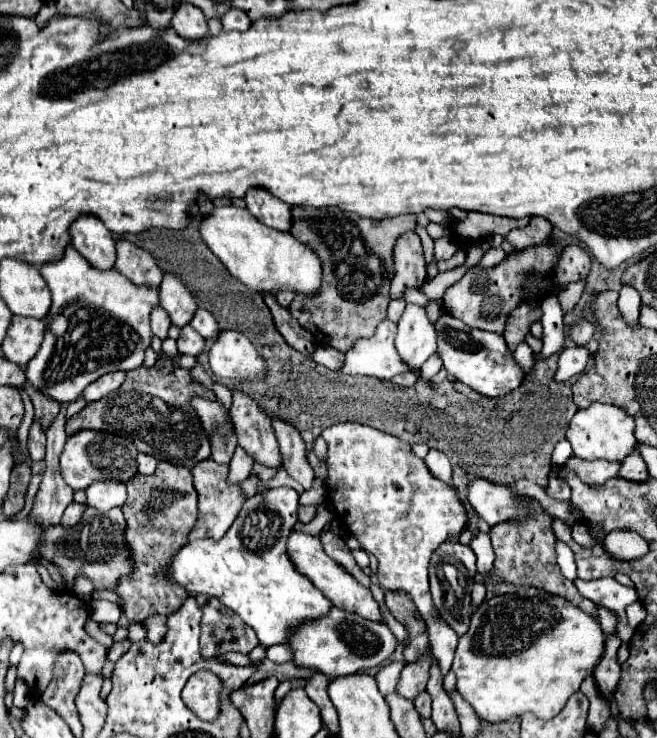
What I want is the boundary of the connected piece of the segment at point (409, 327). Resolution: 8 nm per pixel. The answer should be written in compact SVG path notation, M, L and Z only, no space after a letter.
M406 304L406 310L398 322L396 350L400 358L412 368L420 368L436 350L436 330L424 308Z

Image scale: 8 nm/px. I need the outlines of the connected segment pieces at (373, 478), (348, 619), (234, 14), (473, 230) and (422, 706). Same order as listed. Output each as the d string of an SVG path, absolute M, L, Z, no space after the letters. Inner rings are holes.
M346 422L336 424L328 430L324 430L324 440L328 442L328 484L330 484L330 498L336 508L338 518L348 526L348 530L356 536L360 546L366 548L366 552L374 554L378 560L378 582L384 590L404 590L412 596L416 608L420 610L422 618L428 624L428 636L432 644L432 654L436 656L442 674L446 674L454 660L454 650L458 644L456 632L444 622L436 620L434 614L434 602L428 588L428 562L432 552L446 542L448 538L454 538L460 534L468 522L468 510L466 504L460 500L460 494L450 484L434 478L430 470L426 468L424 460L416 458L410 452L410 446L398 438L392 438L386 432L374 430L370 426Z
M332 608L328 616L302 624L288 644L294 650L294 662L298 666L316 668L330 678L366 672L368 668L374 668L388 660L398 646L394 634L386 624L366 620L340 608Z
M232 8L224 14L222 18L222 26L224 30L238 30L238 32L246 32L250 28L250 18L240 10L240 8Z
M468 212L466 220L456 222L454 230L462 236L462 238L470 238L470 240L480 240L486 238L490 234L500 234L506 236L512 228L524 228L528 226L530 218L502 218L502 216L490 216L490 214L482 214L482 212Z
M424 690L422 694L418 694L418 696L416 696L414 706L416 706L416 710L418 710L420 718L430 718L430 696L426 694L426 690Z

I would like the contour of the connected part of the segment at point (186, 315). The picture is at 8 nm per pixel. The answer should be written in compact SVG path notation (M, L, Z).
M164 274L164 280L160 284L160 304L168 312L172 324L178 328L190 324L192 314L196 314L198 310L192 294L188 294L186 286L172 274Z

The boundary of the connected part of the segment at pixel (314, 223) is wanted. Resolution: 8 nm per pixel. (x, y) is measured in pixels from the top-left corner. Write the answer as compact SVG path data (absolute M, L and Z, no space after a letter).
M292 208L290 234L314 250L324 264L322 292L318 298L294 296L290 314L300 326L312 330L316 340L324 346L332 346L346 352L358 338L372 338L376 326L386 318L388 290L394 278L392 250L396 240L416 228L416 216L396 216L388 220L368 220L340 208Z

